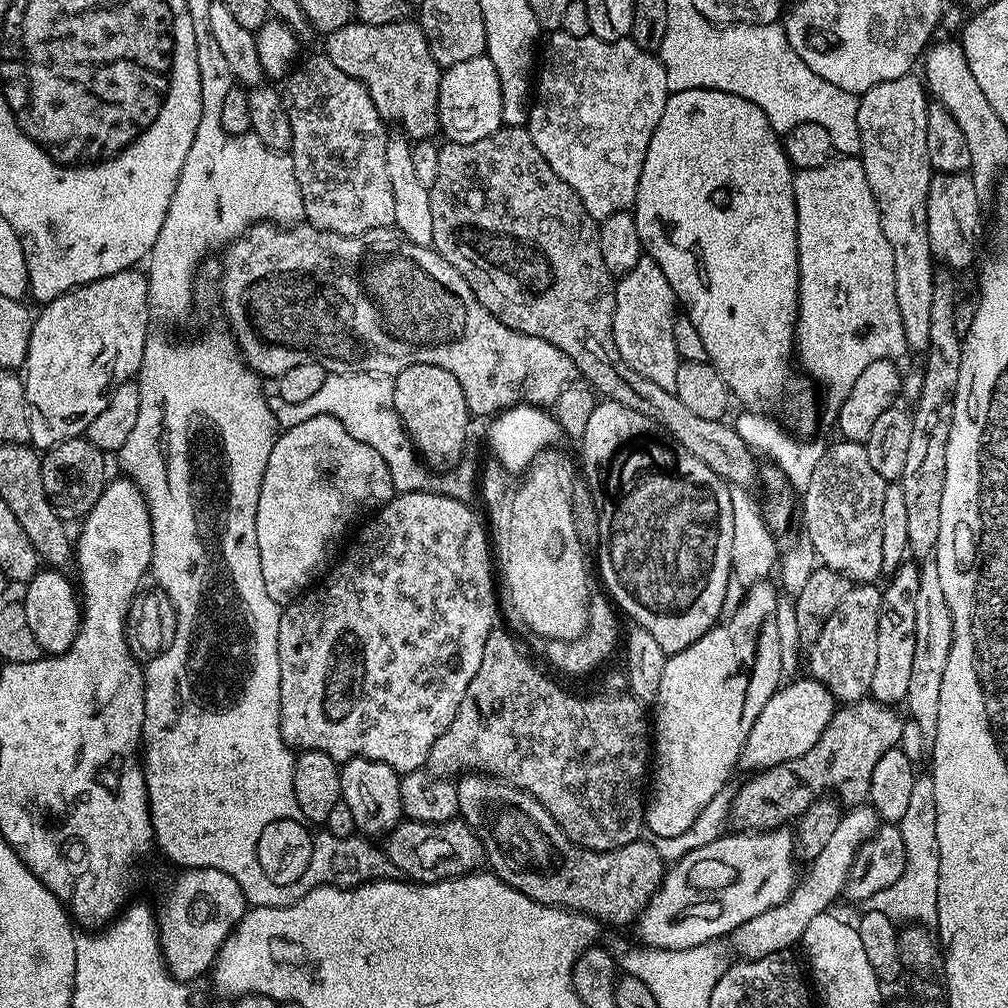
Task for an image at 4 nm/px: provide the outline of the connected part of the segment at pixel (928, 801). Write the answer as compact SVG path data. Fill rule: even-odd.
M917 775L906 814L898 821L902 842L906 842L906 870L894 886L878 890L866 901L867 911L886 914L893 922L935 925L938 918L938 810L934 810L934 782L931 775Z

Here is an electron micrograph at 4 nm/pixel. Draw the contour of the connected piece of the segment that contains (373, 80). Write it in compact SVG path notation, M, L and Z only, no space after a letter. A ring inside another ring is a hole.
M415 19L390 22L386 26L370 26L353 22L342 26L342 30L327 33L323 40L325 48L323 51L329 62L338 66L338 70L342 70L342 74L350 74L350 78L354 78L366 86L378 114L385 122L392 123L393 120L394 123L400 124L399 131L412 142L432 140L437 135L440 119L436 111L438 110L438 90L440 89L442 69L434 58L434 54L430 54L426 34L420 29L420 25Z

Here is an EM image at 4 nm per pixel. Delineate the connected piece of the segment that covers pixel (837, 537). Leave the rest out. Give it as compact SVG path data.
M837 440L832 446L827 445L822 454L822 458L818 460L816 466L814 466L814 471L810 474L810 482L802 490L802 496L804 496L804 502L800 504L800 516L802 512L802 522L806 532L804 532L805 539L811 542L815 555L819 558L819 561L830 569L835 570L835 572L840 572L848 577L855 583L873 583L881 577L882 574L882 503L885 498L885 490L887 488L888 482L878 474L874 466L870 465L870 458L867 457L865 443L856 443L853 440Z

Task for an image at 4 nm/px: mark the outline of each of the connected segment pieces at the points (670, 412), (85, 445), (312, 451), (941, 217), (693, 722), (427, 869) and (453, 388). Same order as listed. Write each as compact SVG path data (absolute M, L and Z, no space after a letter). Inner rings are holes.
M502 126L497 132L486 138L478 138L478 142L470 142L469 144L444 142L439 145L439 150L438 178L434 178L434 186L428 190L430 215L434 218L431 247L435 248L442 258L446 258L446 262L450 262L450 266L454 266L454 270L458 270L458 274L462 274L462 278L466 278L466 282L470 286L470 290L474 290L478 302L482 302L482 306L486 306L486 310L490 310L490 314L494 314L494 318L498 318L498 322L558 346L558 350L562 350L562 354L566 354L576 363L577 373L601 397L618 402L622 406L630 406L630 410L638 410L638 414L646 414L646 418L650 418L650 422L658 422L658 426L662 426L676 441L682 446L686 446L686 450L690 450L690 454L694 454L694 458L706 462L706 466L710 466L710 470L714 470L714 474L718 474L728 481L729 485L737 484L743 488L751 489L752 483L755 480L757 483L758 480L758 470L756 474L756 460L758 461L758 458L748 444L742 442L735 427L724 420L701 418L700 415L692 413L684 405L682 398L676 396L675 392L662 390L662 386L650 382L650 378L642 378L642 374L638 374L638 370L634 370L634 366L630 366L630 362L626 362L626 358L622 358L622 354L618 354L618 346L614 342L614 306L616 305L617 281L610 274L610 270L606 270L606 262L602 262L598 222L588 213L586 206L582 206L578 194L570 186L566 186L566 182L562 182L562 178L558 178L558 174L554 174L554 170L550 170L550 162L546 162L546 158L542 158L542 154L538 154L538 146L534 146L534 138L530 138L527 127Z
M76 436L47 449L40 457L42 466L42 486L46 486L46 494L50 498L50 506L66 522L79 521L87 516L89 510L98 502L104 492L106 475L104 476L105 453L95 448L84 436Z
M315 416L306 422L298 422L298 426L283 429L274 442L274 450L270 450L270 462L266 462L266 474L258 494L258 558L262 562L266 594L281 606L300 599L337 559L342 548L340 539L351 526L352 519L363 512L380 509L393 495L390 470L386 470L386 462L382 462L378 450L366 446L366 442L358 442L338 418Z
M936 172L926 198L926 218L930 230L932 255L945 269L975 265L976 247L980 244L980 204L982 198L968 172Z
M771 579L760 580L754 587L747 589L743 593L744 601L737 606L732 612L732 617L728 621L717 623L715 628L711 628L698 642L694 642L686 650L674 652L668 656L666 670L662 670L662 682L658 686L658 694L654 701L656 716L660 721L654 724L654 763L650 768L650 787L646 792L646 803L644 806L644 823L647 831L653 837L657 836L677 836L682 834L686 829L692 827L692 823L700 816L700 811L714 798L718 793L725 791L728 779L732 776L732 771L737 771L740 754L744 749L746 738L750 738L750 726L754 726L758 714L762 714L762 706L770 702L777 688L782 684L782 658L778 658L778 598L781 593L772 585Z
M462 818L438 824L405 819L387 833L385 842L384 851L400 871L400 876L418 884L433 884L439 880L451 880L453 876L467 876L469 872L481 871L486 864L481 840Z
M406 366L406 370L399 372L392 380L392 397L394 410L398 410L398 418L408 431L419 459L432 470L451 469L461 459L460 451L468 440L470 421L466 394L462 394L458 378L454 378L450 370L442 370L442 366Z

